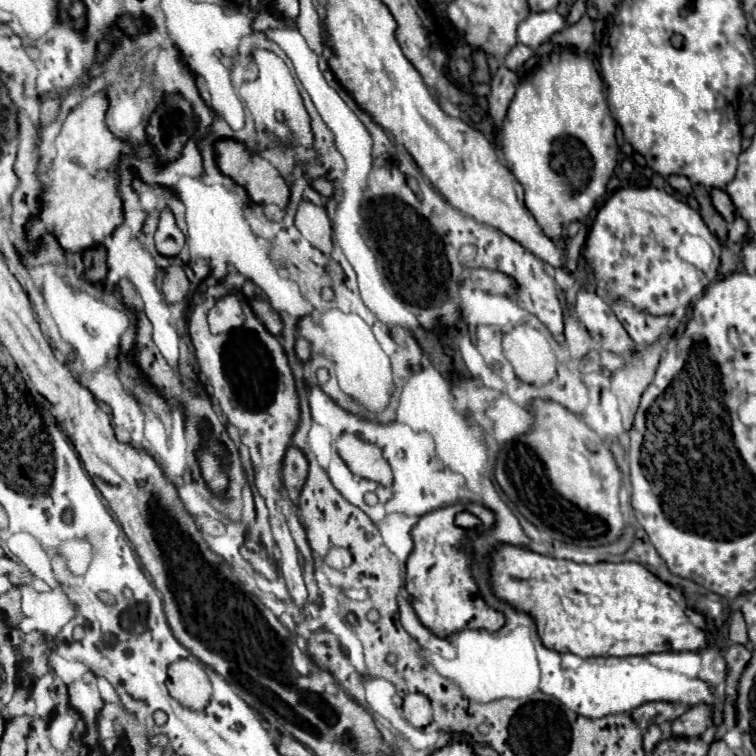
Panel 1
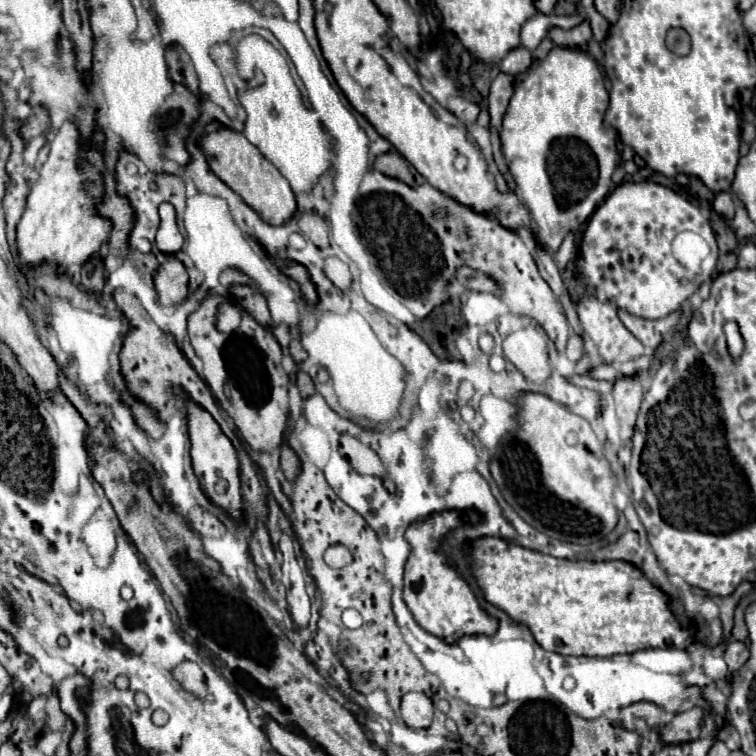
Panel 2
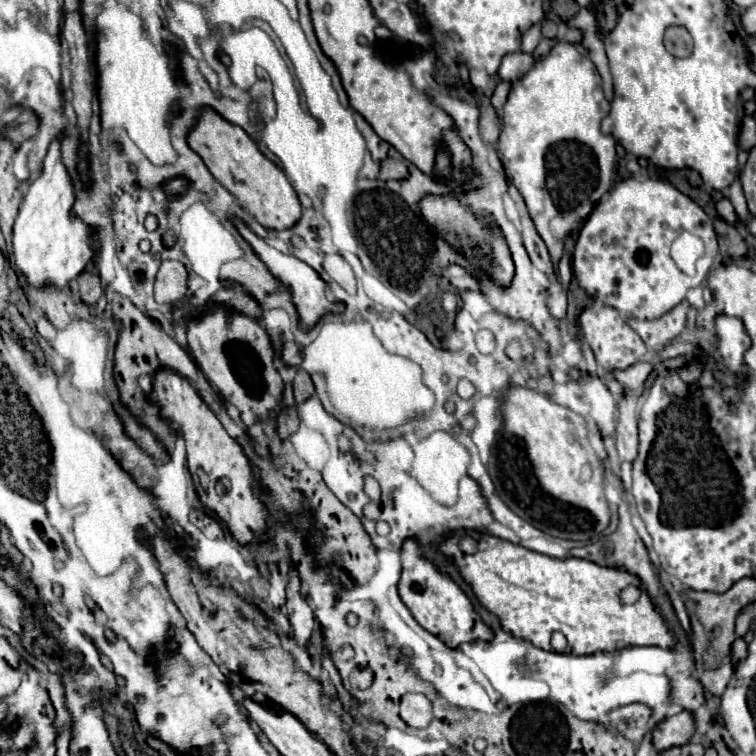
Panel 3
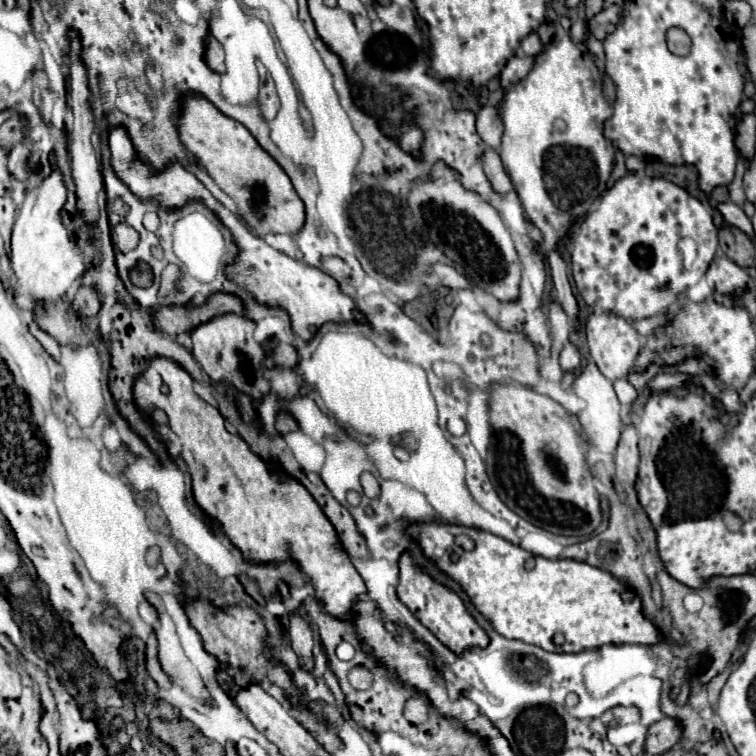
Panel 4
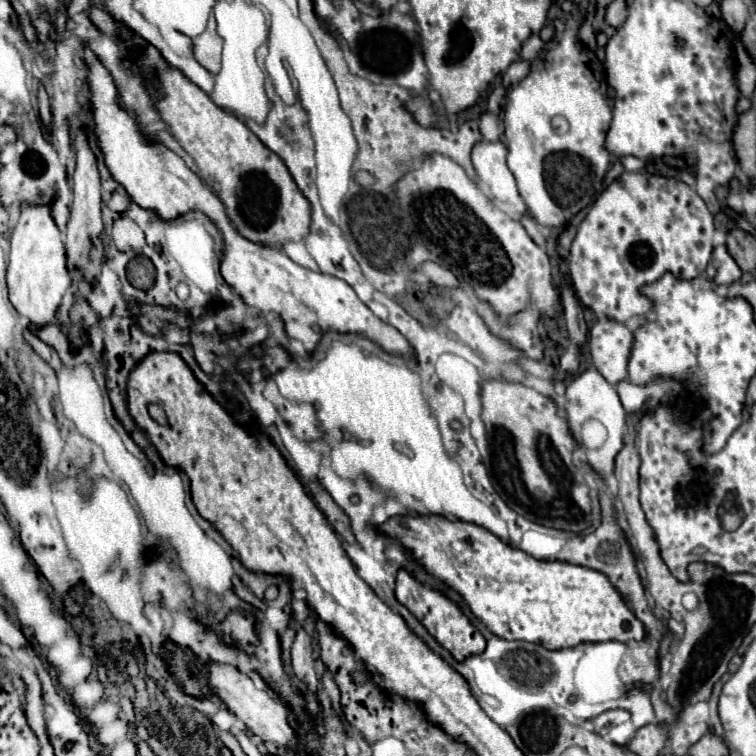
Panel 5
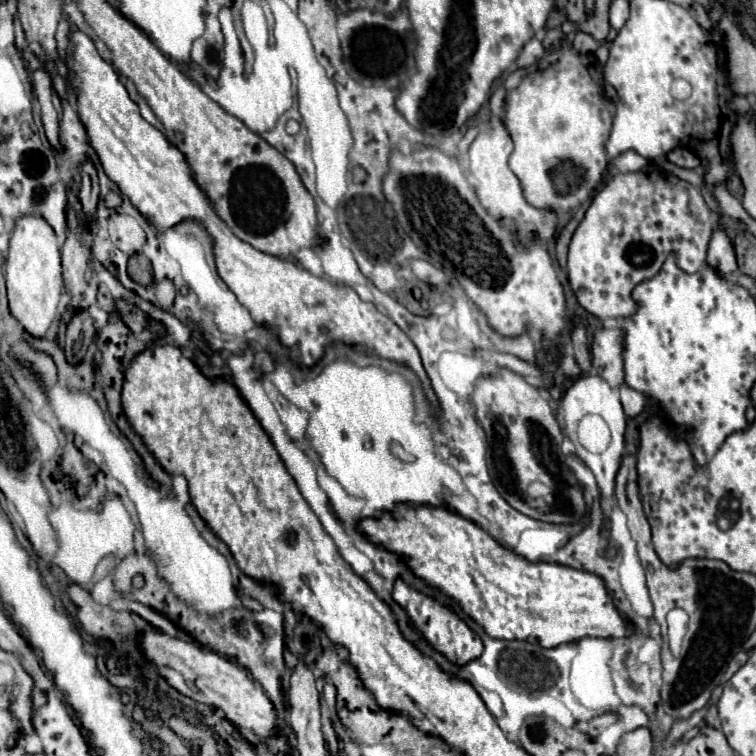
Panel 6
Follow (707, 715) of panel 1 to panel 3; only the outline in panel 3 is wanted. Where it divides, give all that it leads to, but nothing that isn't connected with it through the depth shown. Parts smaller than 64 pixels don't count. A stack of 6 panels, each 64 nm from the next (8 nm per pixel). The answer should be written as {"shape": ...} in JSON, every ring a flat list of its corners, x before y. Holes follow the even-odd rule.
{"shape":[[682,710,680,714,668,716,662,724,658,724,654,728,654,732,652,732,654,748,660,752,664,748,688,744,690,738,694,736,694,732,696,732,694,714,690,710]]}

